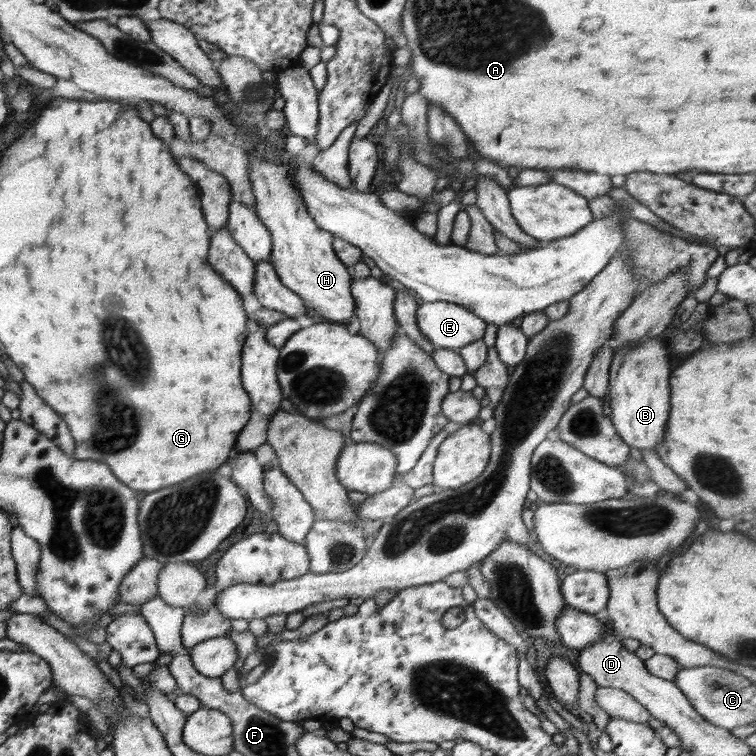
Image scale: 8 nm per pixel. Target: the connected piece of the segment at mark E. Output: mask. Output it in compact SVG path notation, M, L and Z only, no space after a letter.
M434 301L418 305L416 322L421 333L435 346L435 348L452 349L468 347L468 344L483 338L488 323L476 316L470 309L453 302Z

